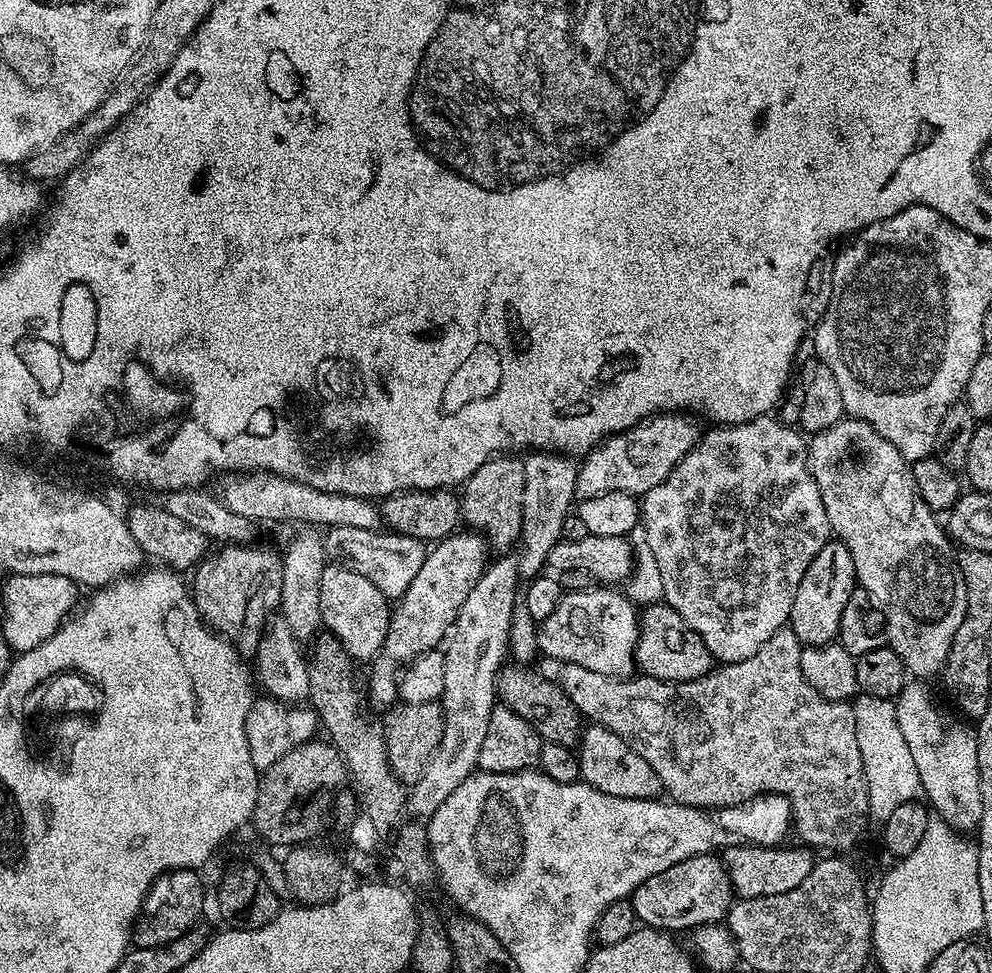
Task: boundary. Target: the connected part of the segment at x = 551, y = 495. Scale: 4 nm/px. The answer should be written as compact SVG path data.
M536 450L523 457L524 473L526 482L522 490L522 530L520 531L520 540L522 543L518 548L520 558L521 577L531 578L539 576L545 571L548 563L550 550L559 544L564 535L564 519L570 515L571 506L573 507L576 497L576 470L577 465L569 457L555 450Z

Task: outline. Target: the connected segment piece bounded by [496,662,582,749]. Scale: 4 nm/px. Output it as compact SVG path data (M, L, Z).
M516 662L501 667L500 674L496 677L499 703L514 710L514 714L526 718L526 722L530 722L530 726L534 726L534 730L540 735L541 741L558 742L562 746L575 749L579 745L582 731L579 710L574 706L574 702L570 702L570 698L555 679L543 680L538 673L530 671L532 670L529 667Z

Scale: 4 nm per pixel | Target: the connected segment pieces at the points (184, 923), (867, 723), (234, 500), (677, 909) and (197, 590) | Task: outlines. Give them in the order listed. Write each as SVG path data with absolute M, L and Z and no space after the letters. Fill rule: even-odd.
M175 868L173 872L165 872L153 882L130 932L130 940L135 947L163 946L197 927L199 920L196 919L204 912L204 880L200 874L195 868Z
M857 695L854 700L856 710L856 729L858 730L858 750L862 750L862 766L868 783L868 811L873 817L889 816L902 802L910 802L921 795L922 787L918 766L910 754L910 746L906 746L906 738L902 738L902 730L898 730L896 705L892 700L883 700L877 696Z
M228 474L223 477L218 491L218 499L234 514L242 514L242 518L259 522L259 520L297 520L300 526L315 526L320 530L346 526L358 530L379 529L382 521L380 509L371 500L363 500L357 496L338 494L337 492L326 492L312 486L306 486L297 480L287 480L284 476L273 476L271 474Z
M709 854L686 858L686 862L678 862L670 866L670 870L662 870L662 874L646 878L646 882L632 891L630 899L641 925L677 934L683 928L695 930L704 924L721 923L734 903L734 893L732 879L728 877L723 859L719 855Z
M247 542L220 546L204 557L194 569L190 591L204 623L236 647L241 657L255 657L264 629L280 607L282 598L281 553L264 544Z

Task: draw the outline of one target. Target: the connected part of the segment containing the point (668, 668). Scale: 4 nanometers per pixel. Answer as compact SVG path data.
M666 603L645 607L639 613L640 637L636 643L634 664L643 675L653 676L656 680L679 682L681 680L697 680L713 671L714 661L710 650L706 650L706 642L686 622L682 622L682 614L678 614Z

